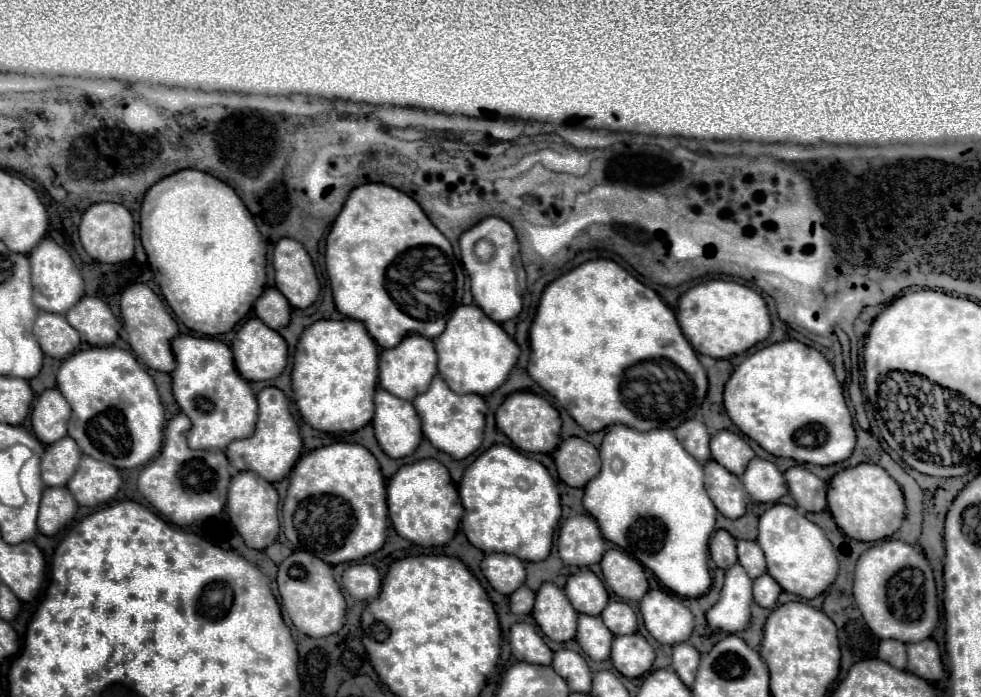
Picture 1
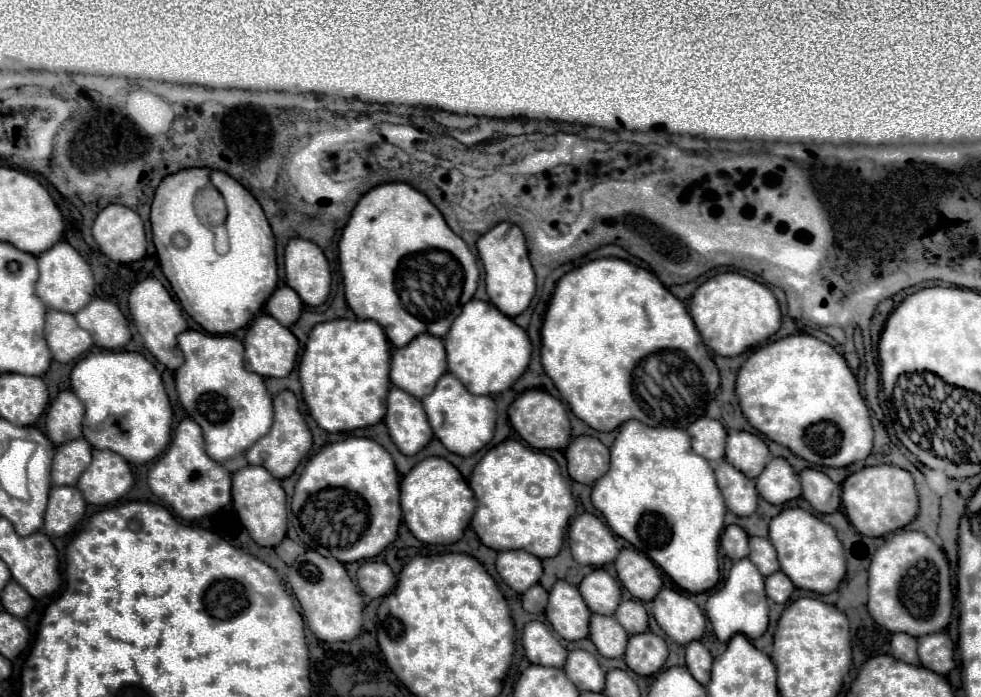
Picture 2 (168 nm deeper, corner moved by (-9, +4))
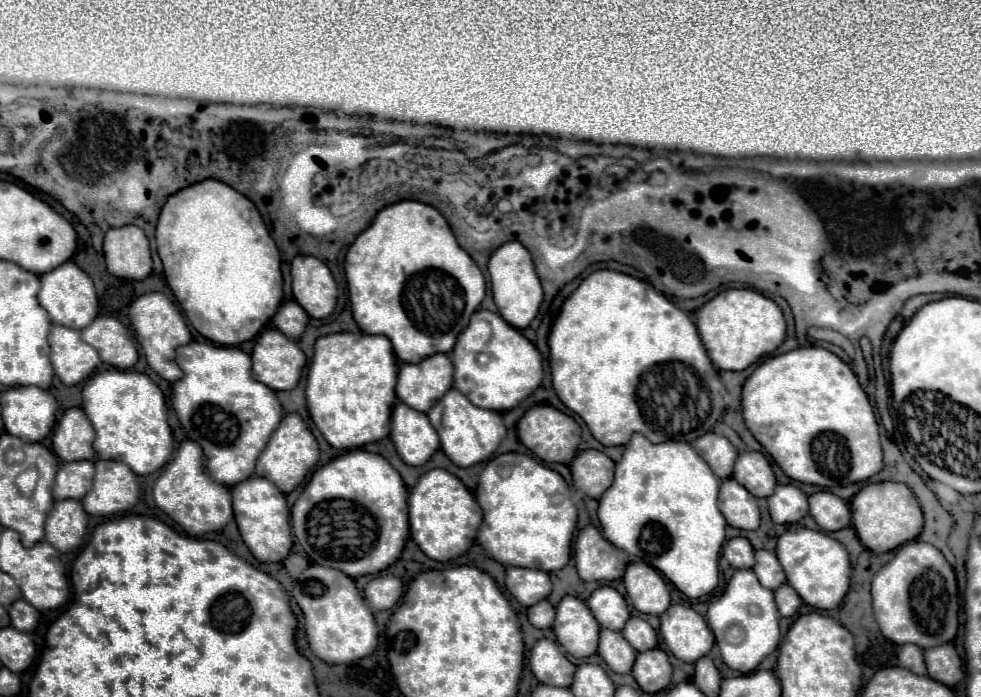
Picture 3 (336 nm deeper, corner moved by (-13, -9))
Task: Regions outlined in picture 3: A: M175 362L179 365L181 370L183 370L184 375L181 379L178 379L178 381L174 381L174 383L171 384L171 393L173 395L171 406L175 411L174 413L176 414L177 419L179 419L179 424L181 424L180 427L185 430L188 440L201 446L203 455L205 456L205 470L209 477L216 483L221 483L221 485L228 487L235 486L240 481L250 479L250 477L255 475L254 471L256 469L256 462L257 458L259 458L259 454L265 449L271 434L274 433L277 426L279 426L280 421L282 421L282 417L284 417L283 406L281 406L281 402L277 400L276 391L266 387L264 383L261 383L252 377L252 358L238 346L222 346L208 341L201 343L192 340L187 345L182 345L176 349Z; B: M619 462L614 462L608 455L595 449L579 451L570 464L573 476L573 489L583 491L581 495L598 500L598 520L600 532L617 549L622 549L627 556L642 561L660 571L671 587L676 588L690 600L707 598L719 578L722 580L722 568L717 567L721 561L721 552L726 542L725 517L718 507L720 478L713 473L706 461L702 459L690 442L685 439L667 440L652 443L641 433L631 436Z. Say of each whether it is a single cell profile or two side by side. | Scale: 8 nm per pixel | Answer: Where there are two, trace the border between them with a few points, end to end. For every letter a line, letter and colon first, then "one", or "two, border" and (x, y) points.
A: one
B: two, border (616, 462), (612, 482), (598, 500)

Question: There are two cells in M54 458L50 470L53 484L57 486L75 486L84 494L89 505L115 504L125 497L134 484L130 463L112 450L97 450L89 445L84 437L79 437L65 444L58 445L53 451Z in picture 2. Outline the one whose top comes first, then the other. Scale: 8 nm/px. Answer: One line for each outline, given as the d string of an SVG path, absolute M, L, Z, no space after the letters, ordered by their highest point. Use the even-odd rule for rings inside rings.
M84 437L58 445L53 451L54 458L50 470L53 484L75 486L82 471L92 462L93 447Z
M92 450L92 462L82 471L75 488L84 494L89 505L115 504L134 484L130 463L112 450Z

